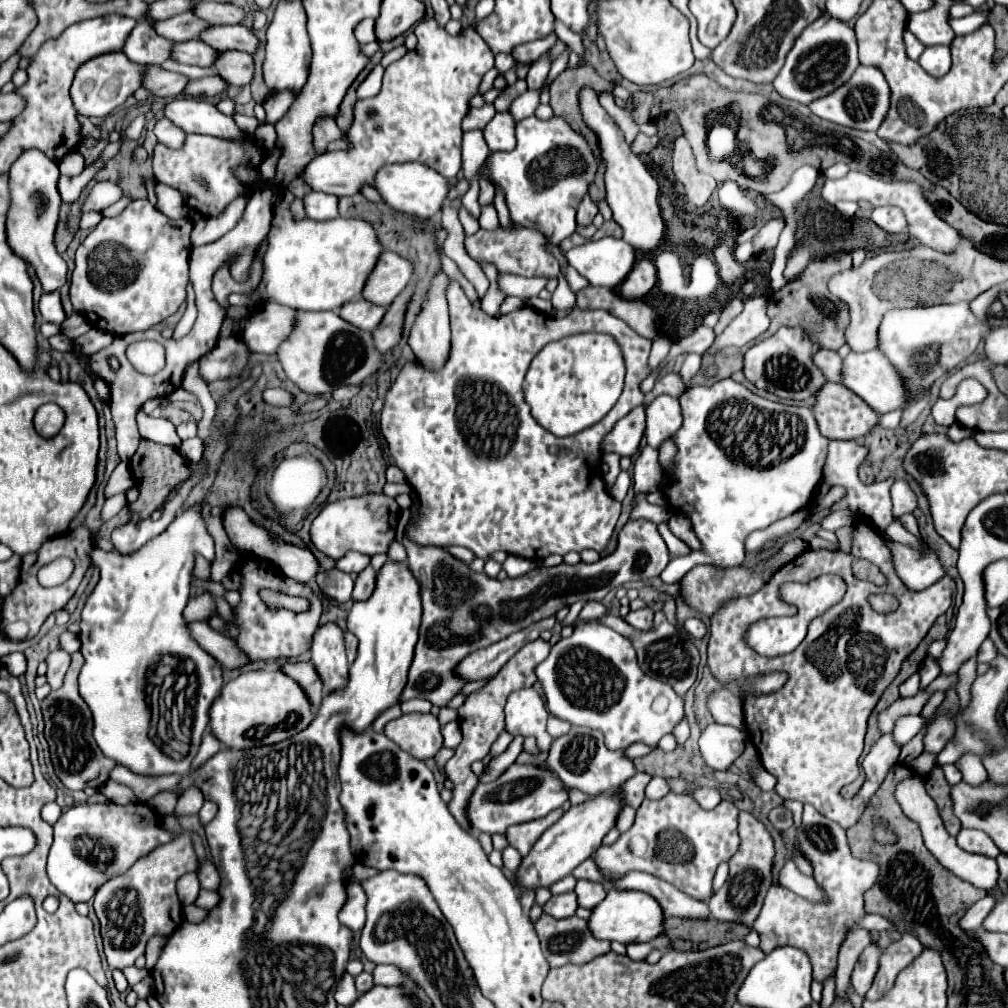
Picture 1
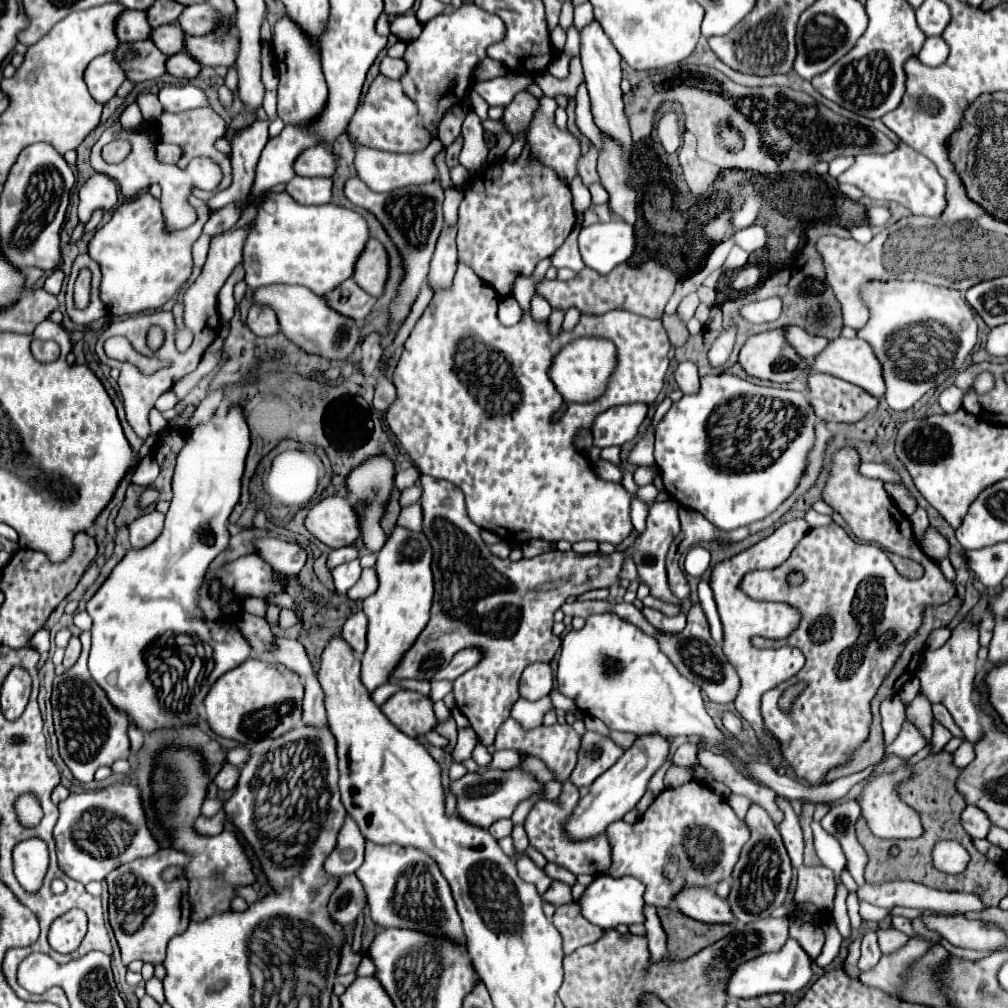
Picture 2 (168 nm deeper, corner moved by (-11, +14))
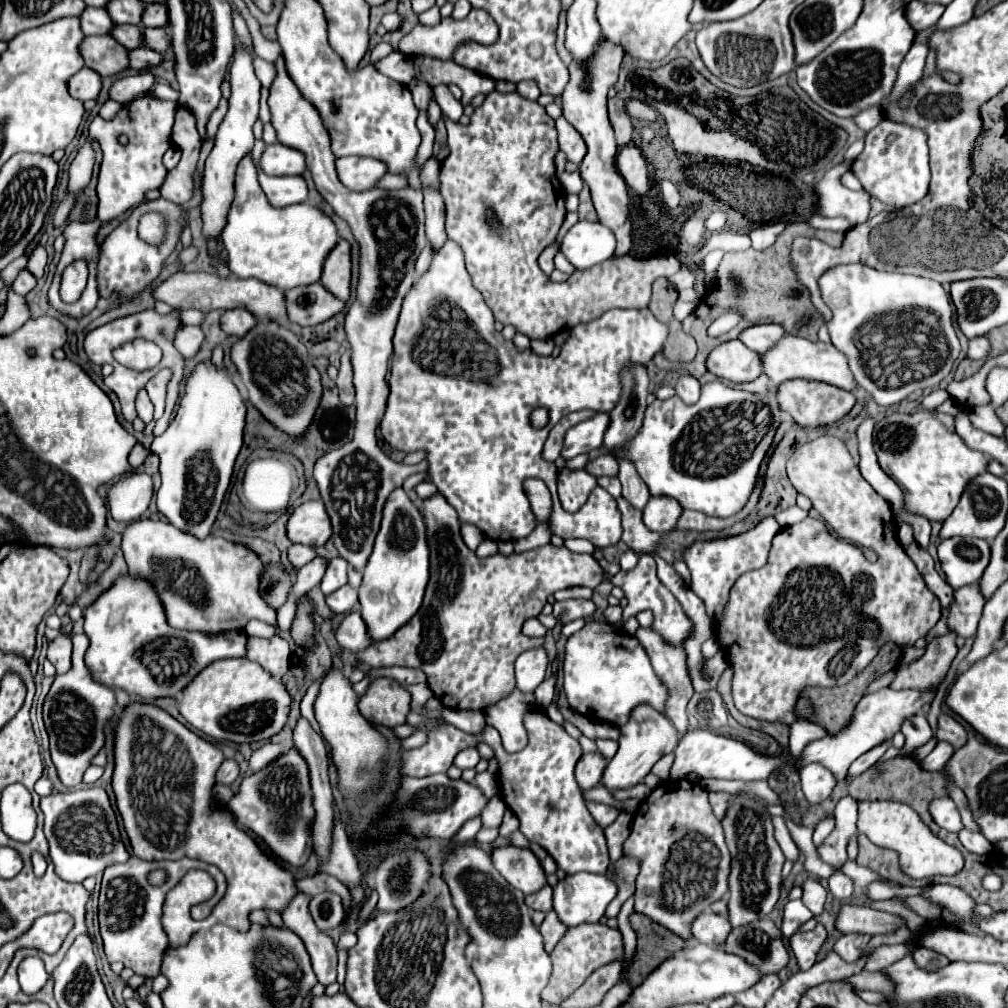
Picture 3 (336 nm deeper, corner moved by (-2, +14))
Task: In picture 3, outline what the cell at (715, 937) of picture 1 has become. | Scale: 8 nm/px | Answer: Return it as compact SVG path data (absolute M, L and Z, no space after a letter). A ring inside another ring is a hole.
M633 912L629 920L637 934L637 956L629 968L629 980L639 986L639 982L643 982L667 958L671 958L677 950L683 950L687 942L645 914Z

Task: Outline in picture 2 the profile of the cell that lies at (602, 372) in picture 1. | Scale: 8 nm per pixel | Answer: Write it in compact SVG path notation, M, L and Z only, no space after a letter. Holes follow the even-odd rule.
M578 338L568 344L556 358L550 370L550 378L564 396L566 402L592 402L604 394L608 378L616 366L616 348L604 338Z

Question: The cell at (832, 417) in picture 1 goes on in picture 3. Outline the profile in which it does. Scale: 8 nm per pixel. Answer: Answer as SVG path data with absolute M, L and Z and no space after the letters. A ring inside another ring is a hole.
M787 380L787 382L783 382L779 386L777 400L779 400L781 410L789 412L793 416L793 420L805 428L829 426L829 424L841 420L843 416L847 416L857 402L857 398L851 392L831 386L831 384L825 384L825 382L815 382L815 380Z

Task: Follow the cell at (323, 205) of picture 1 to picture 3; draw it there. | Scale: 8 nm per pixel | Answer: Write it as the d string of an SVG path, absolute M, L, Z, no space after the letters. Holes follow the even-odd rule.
M259 172L259 184L275 208L307 202L309 198L307 182L303 176L269 176Z

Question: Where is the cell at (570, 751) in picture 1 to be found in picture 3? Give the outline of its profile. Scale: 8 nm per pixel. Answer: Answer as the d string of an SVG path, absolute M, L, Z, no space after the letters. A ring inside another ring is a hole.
M585 752L575 768L575 780L579 788L593 788L599 784L599 778L607 766L607 758L599 752Z

